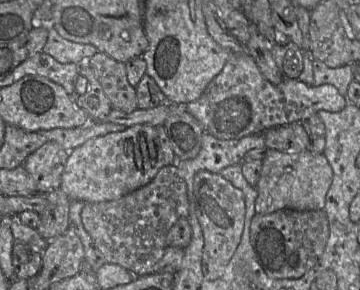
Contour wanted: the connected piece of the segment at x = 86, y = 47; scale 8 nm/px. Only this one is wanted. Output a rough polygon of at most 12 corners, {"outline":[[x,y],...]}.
{"outline":[[52,27],[42,52],[63,64],[85,64],[99,51]]}

